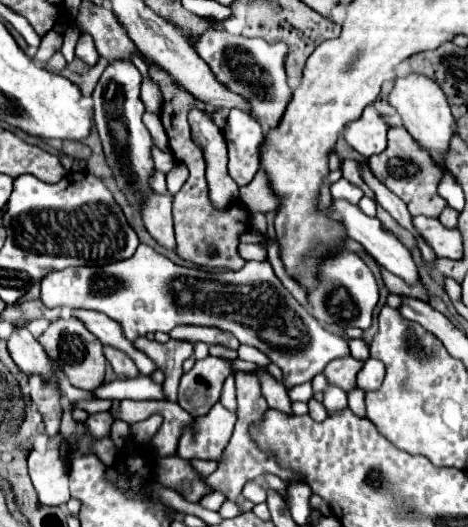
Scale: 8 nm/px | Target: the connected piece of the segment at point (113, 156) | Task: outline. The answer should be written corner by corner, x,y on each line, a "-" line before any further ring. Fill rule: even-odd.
113,60
105,68
105,72
99,78
99,84
93,92
93,110
95,110
95,124
103,142
103,150
107,156
107,164
113,170
113,176
119,184
119,188
125,192
127,200
133,206
141,206
145,196
149,194
149,176
153,172
153,160
151,160
151,134
141,122
141,116
145,112
145,106
141,102
141,72
133,66
129,60

